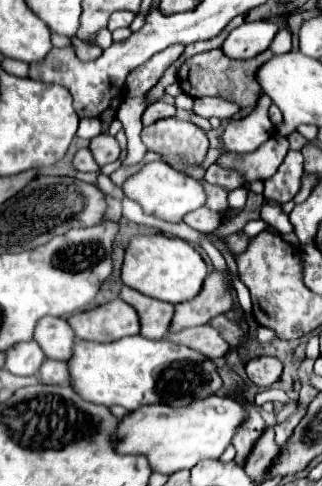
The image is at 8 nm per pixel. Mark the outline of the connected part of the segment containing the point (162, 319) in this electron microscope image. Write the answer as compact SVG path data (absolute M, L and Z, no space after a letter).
M127 286L121 288L119 298L137 310L141 336L151 338L151 340L161 340L169 334L169 322L173 318L173 304L149 298Z

